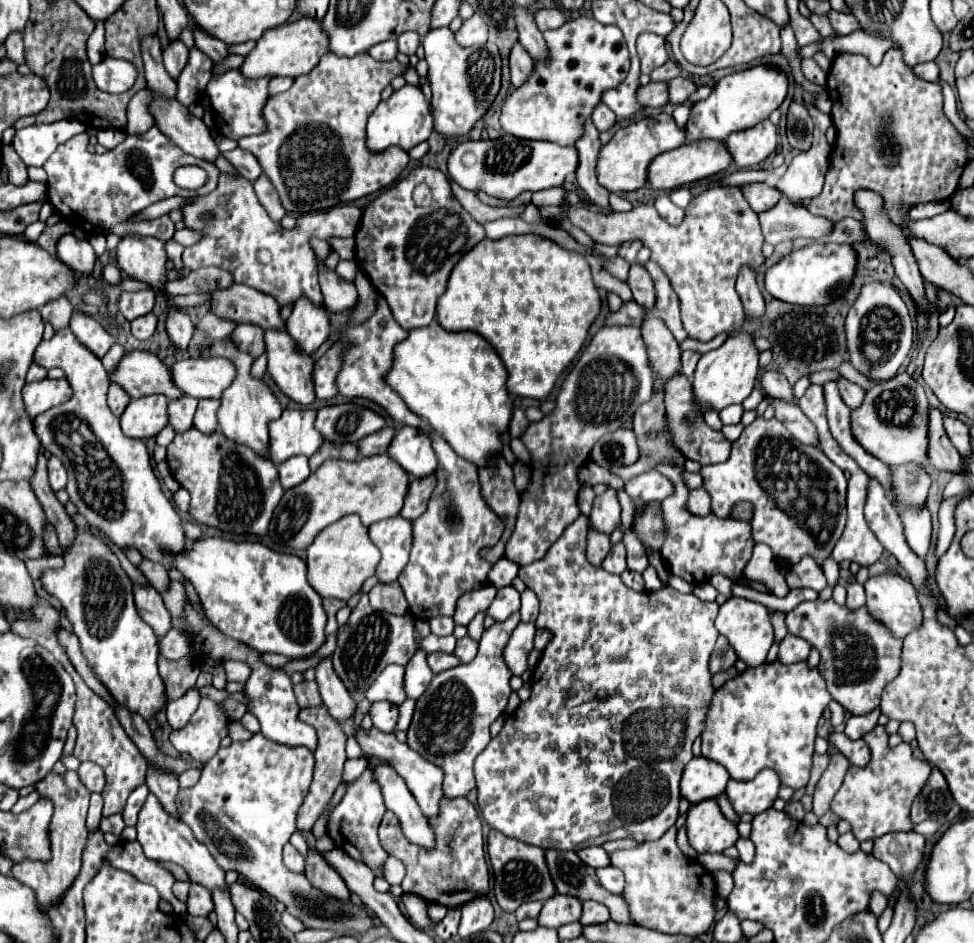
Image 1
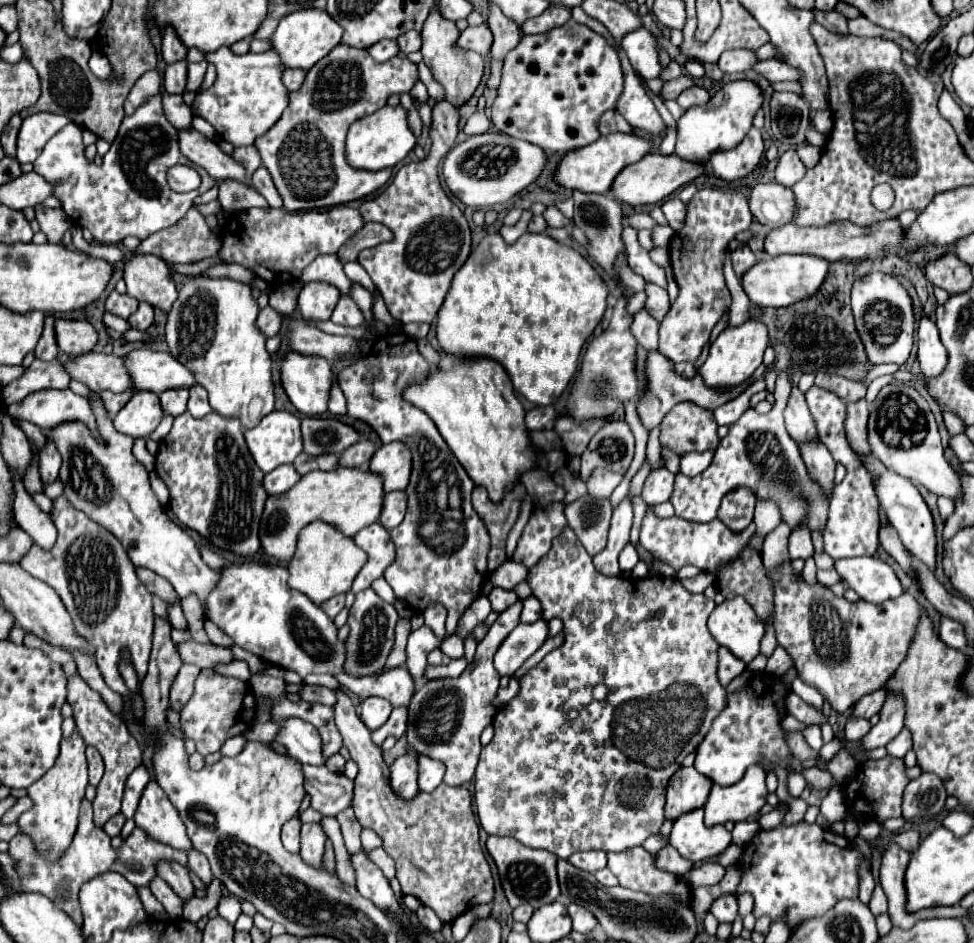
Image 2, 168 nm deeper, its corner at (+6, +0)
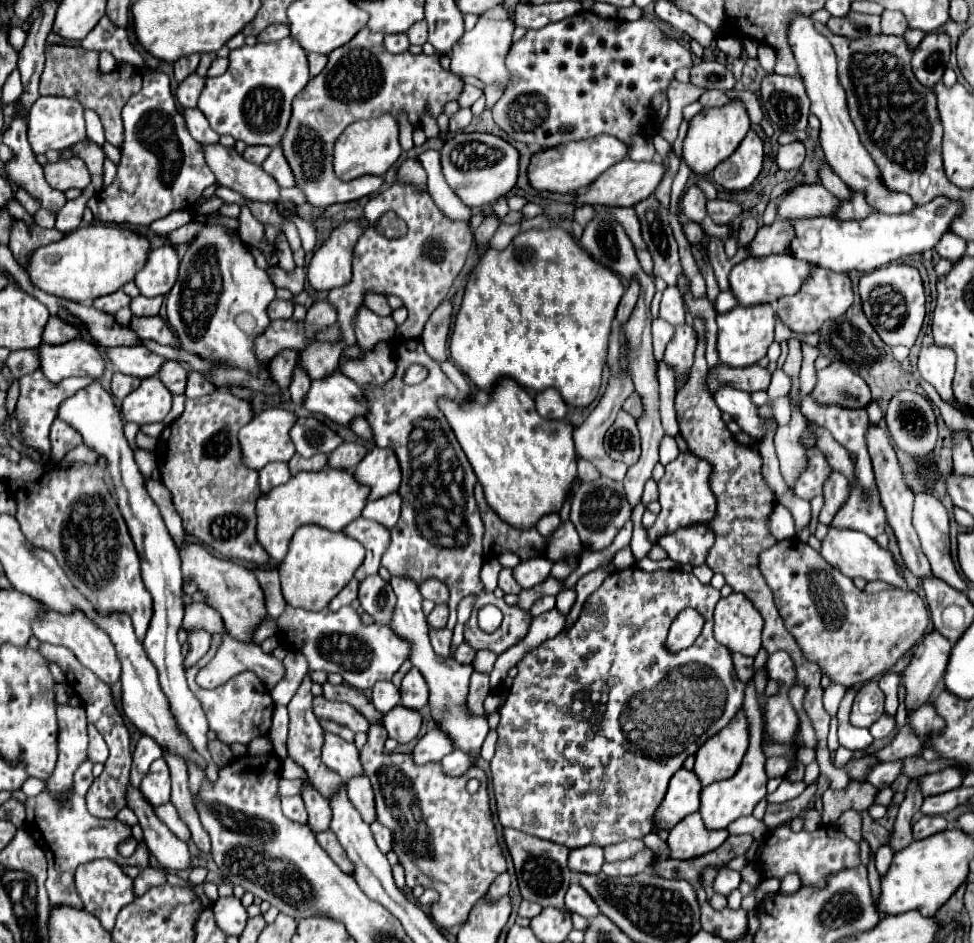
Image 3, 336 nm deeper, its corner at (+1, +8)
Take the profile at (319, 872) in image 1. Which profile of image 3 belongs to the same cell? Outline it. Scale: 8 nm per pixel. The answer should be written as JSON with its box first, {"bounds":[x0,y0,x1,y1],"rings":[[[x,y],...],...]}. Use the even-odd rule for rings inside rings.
{"bounds":[301,781,331,833],"rings":[[[305,781],[305,789],[301,799],[305,801],[307,813],[309,813],[309,829],[313,833],[323,833],[329,829],[329,821],[331,821],[331,807],[329,801],[325,797],[321,797],[317,793],[317,789],[311,785],[311,781]]]}

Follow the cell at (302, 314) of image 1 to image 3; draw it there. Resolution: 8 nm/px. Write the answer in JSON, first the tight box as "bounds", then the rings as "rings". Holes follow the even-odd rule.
{"bounds":[307,223,361,293],"rings":[[[341,223],[329,241],[321,245],[307,269],[307,281],[313,291],[325,293],[351,281],[351,255],[361,229],[355,223]]]}

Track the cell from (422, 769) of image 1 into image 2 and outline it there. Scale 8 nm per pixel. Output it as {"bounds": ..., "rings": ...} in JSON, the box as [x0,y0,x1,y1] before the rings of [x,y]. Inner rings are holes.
{"bounds":[418,757,446,791],"rings":[[[420,757],[420,769],[418,769],[418,787],[420,791],[434,791],[446,773],[446,765],[442,761]]]}

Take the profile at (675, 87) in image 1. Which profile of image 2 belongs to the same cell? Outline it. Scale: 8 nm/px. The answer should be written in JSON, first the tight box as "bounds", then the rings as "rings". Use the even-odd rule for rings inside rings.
{"bounds":[676,87,710,109],"rings":[[[694,87],[694,89],[686,89],[686,93],[682,93],[682,97],[678,97],[676,101],[682,109],[690,109],[690,107],[706,105],[710,101],[710,93],[704,87]]]}

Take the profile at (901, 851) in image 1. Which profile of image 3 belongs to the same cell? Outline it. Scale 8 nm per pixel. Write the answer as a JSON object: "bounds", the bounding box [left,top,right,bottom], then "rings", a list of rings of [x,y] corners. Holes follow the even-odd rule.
{"bounds":[913,815,947,841],"rings":[[[935,815],[935,817],[921,817],[915,825],[913,825],[913,837],[915,841],[919,839],[925,839],[929,835],[935,835],[939,831],[943,831],[947,827],[947,821],[941,817],[941,815]]]}

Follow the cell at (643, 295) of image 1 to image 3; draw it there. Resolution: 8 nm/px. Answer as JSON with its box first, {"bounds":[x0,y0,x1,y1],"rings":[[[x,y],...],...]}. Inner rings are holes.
{"bounds":[659,285,685,325],"rings":[[[669,285],[663,291],[663,299],[661,299],[661,313],[659,313],[665,321],[669,321],[671,325],[681,325],[685,323],[685,309],[683,309],[683,301],[681,301],[681,293],[675,285]]]}

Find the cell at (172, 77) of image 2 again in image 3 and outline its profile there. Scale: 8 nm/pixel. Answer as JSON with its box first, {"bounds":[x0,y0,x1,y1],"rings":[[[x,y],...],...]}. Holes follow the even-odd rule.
{"bounds":[175,73,205,107],"rings":[[[191,73],[191,77],[185,77],[185,81],[181,81],[175,91],[179,105],[181,107],[197,107],[197,99],[199,99],[203,85],[205,85],[205,79],[201,79],[195,73]]]}

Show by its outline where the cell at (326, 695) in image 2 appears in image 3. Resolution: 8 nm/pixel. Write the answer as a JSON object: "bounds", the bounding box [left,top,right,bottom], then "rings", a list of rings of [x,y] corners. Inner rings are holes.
{"bounds":[323,683,383,721],"rings":[[[323,683],[323,697],[329,701],[343,701],[353,705],[367,721],[381,721],[383,715],[377,713],[377,709],[373,707],[373,703],[367,699],[367,695],[351,685],[339,683],[339,685],[331,685],[331,683]]]}

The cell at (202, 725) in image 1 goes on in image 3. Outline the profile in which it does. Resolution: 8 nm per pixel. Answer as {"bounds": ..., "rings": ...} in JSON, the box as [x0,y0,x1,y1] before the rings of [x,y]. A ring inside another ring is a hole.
{"bounds":[187,635,273,745],"rings":[[[213,635],[213,641],[211,641],[211,649],[209,653],[195,665],[187,671],[187,681],[189,681],[189,689],[193,691],[193,695],[201,701],[203,705],[203,711],[207,715],[207,721],[209,721],[209,729],[215,731],[217,739],[221,743],[243,743],[247,745],[253,737],[263,737],[269,727],[271,727],[271,717],[273,717],[273,705],[271,705],[271,695],[267,691],[267,687],[263,685],[263,681],[259,681],[259,677],[251,671],[243,671],[235,677],[231,677],[231,681],[227,681],[225,685],[217,687],[217,689],[201,689],[197,683],[195,683],[195,675],[199,669],[203,669],[207,665],[207,659],[213,657],[215,653],[215,645],[219,645],[221,641],[221,635]]]}

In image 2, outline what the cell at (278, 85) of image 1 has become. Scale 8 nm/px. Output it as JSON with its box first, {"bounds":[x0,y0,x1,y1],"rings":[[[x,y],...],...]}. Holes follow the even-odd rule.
{"bounds":[282,69,306,91],"rings":[[[286,69],[282,81],[288,87],[288,91],[298,91],[302,87],[302,83],[304,83],[304,77],[306,77],[304,69]]]}

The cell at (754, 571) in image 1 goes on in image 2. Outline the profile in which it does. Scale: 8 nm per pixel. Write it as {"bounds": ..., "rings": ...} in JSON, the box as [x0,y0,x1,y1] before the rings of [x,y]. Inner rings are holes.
{"bounds":[750,499,782,551],"rings":[[[758,499],[756,501],[756,511],[754,511],[754,523],[758,527],[758,533],[750,541],[750,547],[762,551],[762,541],[764,541],[766,533],[776,529],[780,525],[780,521],[782,521],[782,515],[780,515],[778,503],[772,501],[772,499]]]}

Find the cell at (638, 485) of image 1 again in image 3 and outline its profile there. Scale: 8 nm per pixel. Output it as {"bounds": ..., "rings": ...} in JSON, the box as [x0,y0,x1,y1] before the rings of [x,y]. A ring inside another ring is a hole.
{"bounds":[659,437,679,465],"rings":[[[663,437],[663,441],[661,441],[661,447],[659,447],[659,455],[661,455],[661,463],[663,465],[667,465],[667,463],[671,463],[677,455],[679,455],[679,449],[677,449],[677,443],[675,443],[675,439],[673,437]]]}

